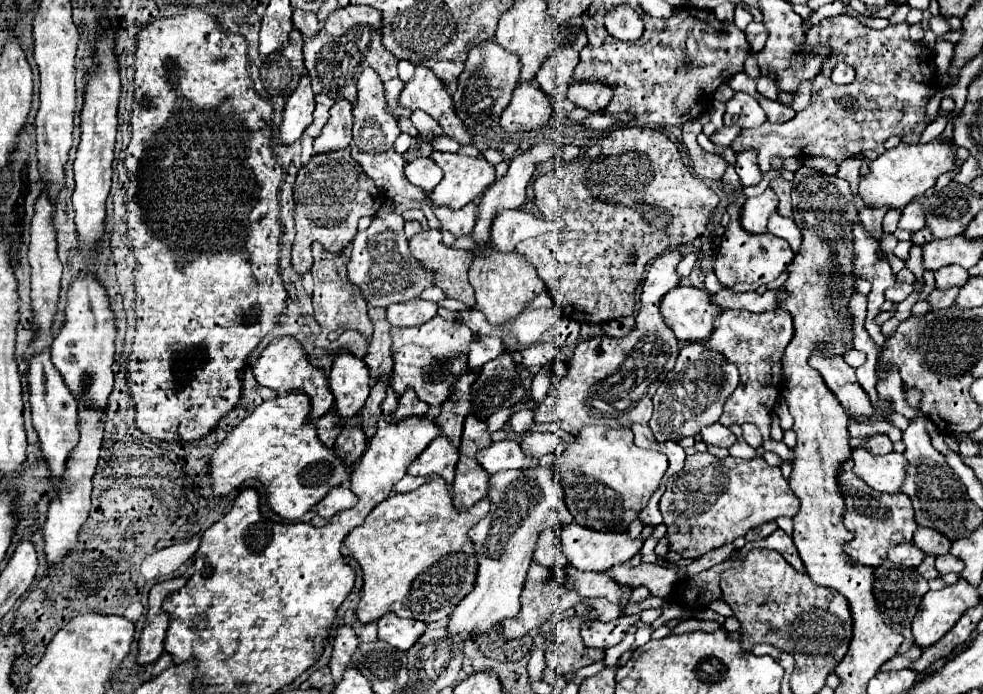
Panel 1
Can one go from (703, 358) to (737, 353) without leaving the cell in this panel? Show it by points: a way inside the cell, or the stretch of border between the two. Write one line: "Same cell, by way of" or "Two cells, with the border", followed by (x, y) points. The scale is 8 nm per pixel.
Two cells, with the border (706, 342), (706, 347), (711, 348), (712, 351), (722, 352), (722, 355), (725, 355), (726, 359), (730, 360), (730, 363), (735, 363), (740, 373)

